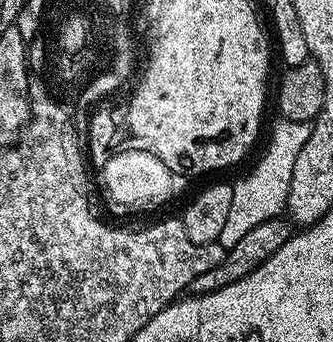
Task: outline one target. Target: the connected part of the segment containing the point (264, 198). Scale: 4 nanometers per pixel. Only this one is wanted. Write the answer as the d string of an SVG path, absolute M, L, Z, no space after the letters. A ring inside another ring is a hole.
M282 119L276 122L259 162L239 182L231 185L233 203L229 207L229 216L218 240L224 250L234 247L248 231L253 231L253 227L280 216L287 208L289 183L293 183L293 166L297 163L297 155L301 155L301 147L305 147L305 139L309 139L311 125L305 121Z

